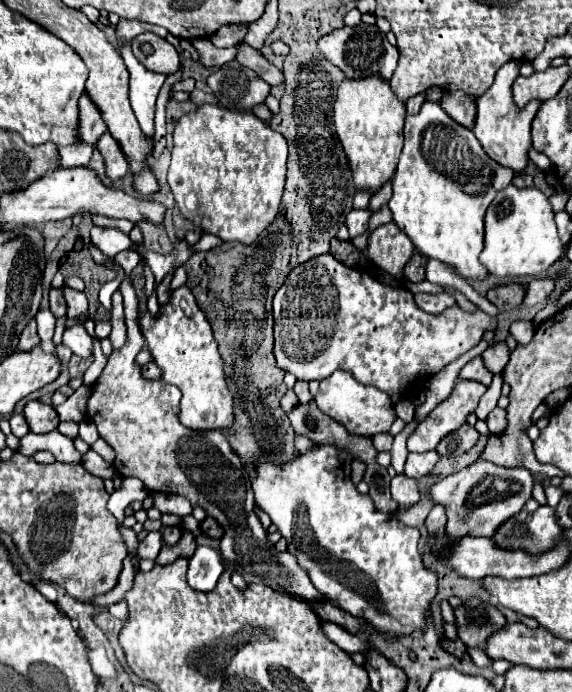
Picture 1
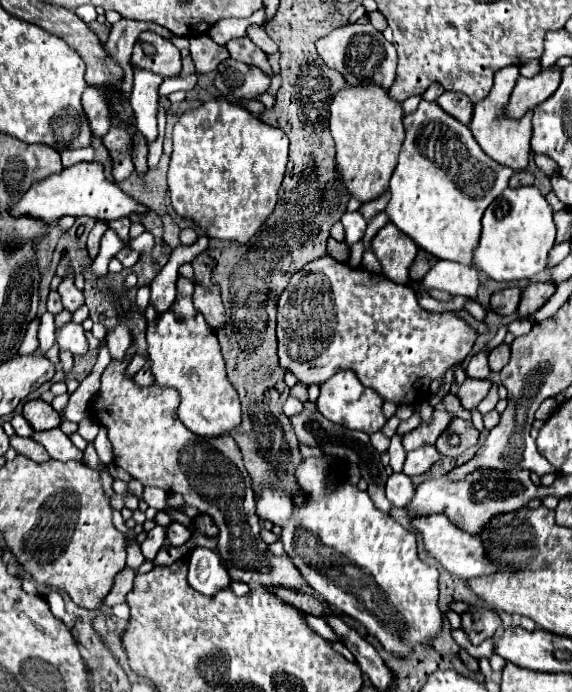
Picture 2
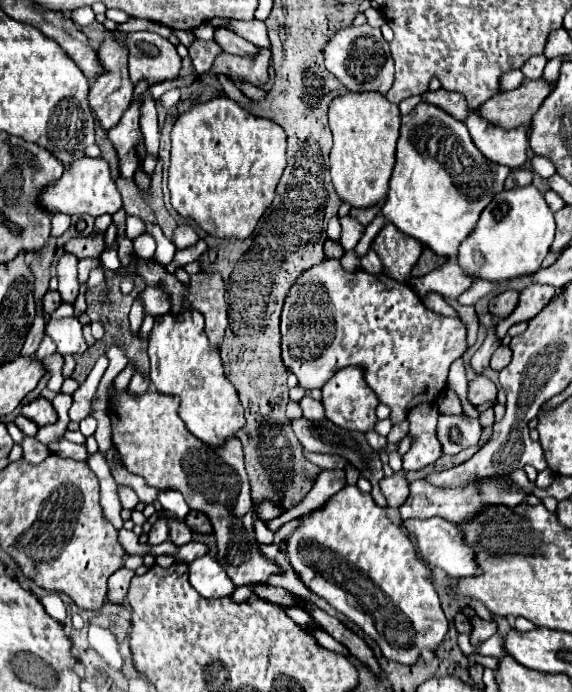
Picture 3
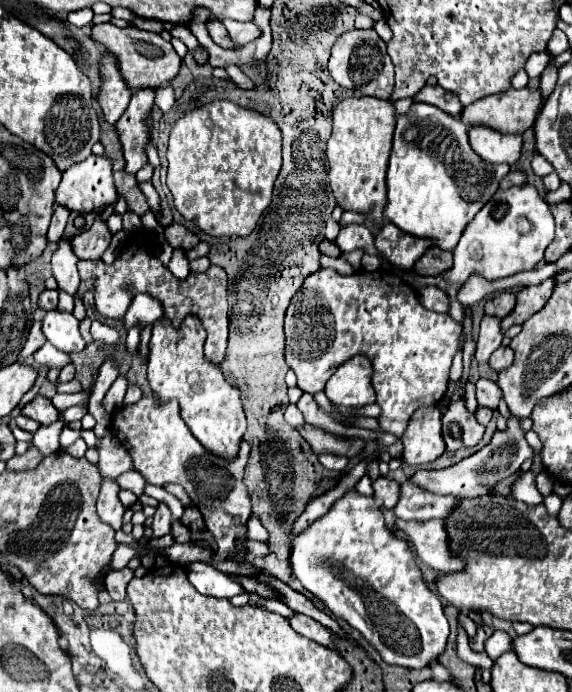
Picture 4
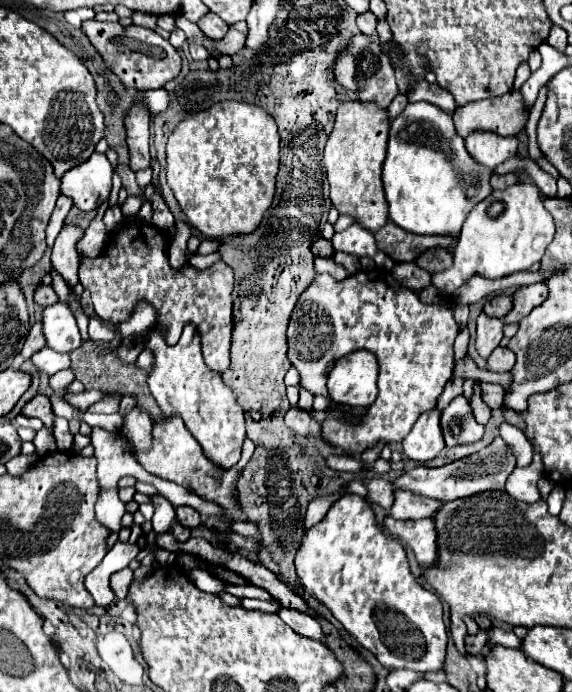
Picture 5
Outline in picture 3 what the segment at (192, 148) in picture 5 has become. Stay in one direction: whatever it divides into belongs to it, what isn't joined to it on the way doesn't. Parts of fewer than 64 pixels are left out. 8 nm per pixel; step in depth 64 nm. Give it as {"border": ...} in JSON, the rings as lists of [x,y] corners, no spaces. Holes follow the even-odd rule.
{"border":[[[214,98],[184,112],[172,128],[172,156],[168,188],[172,208],[182,218],[192,218],[206,234],[216,238],[248,238],[270,208],[280,176],[286,168],[286,134],[272,120],[258,118],[230,98]]]}

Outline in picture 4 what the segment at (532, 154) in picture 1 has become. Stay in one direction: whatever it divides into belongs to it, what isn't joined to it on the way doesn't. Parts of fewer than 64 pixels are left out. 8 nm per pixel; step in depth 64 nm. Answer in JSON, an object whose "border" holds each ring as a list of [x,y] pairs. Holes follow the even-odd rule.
{"border":[[[538,153],[535,154],[531,162],[531,167],[533,169],[533,172],[540,177],[546,176],[555,171],[553,166]]]}

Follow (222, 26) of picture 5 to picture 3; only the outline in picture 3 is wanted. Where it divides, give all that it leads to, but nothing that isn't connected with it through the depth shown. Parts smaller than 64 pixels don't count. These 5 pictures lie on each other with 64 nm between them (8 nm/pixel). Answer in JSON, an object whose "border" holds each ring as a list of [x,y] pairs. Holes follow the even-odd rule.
{"border":[[[216,28],[214,40],[228,54],[236,54],[236,56],[256,56],[258,54],[258,48],[252,42],[244,40],[242,36],[238,36],[238,34],[234,34],[234,32],[226,30],[226,28]]]}

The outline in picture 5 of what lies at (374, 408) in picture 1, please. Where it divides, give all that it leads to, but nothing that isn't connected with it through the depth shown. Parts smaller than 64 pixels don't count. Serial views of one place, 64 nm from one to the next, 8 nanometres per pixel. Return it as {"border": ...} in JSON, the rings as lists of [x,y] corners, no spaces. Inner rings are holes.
{"border":[[[368,350],[340,358],[328,376],[328,396],[338,404],[370,406],[378,394],[378,360]]]}

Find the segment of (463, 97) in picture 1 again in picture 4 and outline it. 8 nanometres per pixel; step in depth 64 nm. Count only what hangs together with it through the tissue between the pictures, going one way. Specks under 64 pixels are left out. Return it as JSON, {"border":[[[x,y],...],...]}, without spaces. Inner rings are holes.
{"border":[[[424,86],[416,96],[414,96],[416,102],[426,102],[426,104],[432,104],[456,118],[460,118],[460,112],[464,110],[464,106],[460,104],[458,96],[440,88],[440,86]]]}

